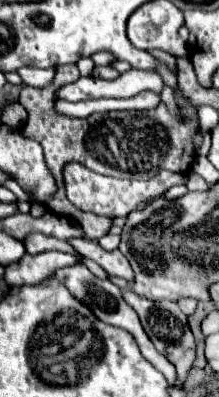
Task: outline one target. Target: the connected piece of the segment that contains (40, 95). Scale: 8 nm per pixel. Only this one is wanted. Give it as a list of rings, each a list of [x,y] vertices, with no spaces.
[[[68,64],[62,68],[56,68],[54,80],[44,88],[32,88],[22,84],[20,100],[22,106],[28,110],[28,122],[22,126],[22,134],[26,138],[32,138],[42,144],[46,164],[50,172],[54,174],[58,182],[58,192],[54,194],[54,200],[50,200],[48,208],[56,214],[76,218],[86,236],[102,236],[108,234],[108,230],[114,224],[114,218],[108,216],[96,216],[96,214],[84,214],[82,210],[74,208],[70,200],[66,198],[62,190],[62,168],[68,162],[80,162],[86,168],[114,178],[138,178],[146,180],[148,176],[154,176],[158,172],[134,172],[134,170],[148,170],[148,162],[156,162],[158,170],[170,170],[186,174],[194,162],[194,146],[192,146],[192,126],[182,118],[176,120],[168,114],[164,104],[158,104],[154,110],[144,112],[106,112],[106,114],[92,114],[88,118],[70,118],[60,112],[56,112],[56,96],[54,92],[62,84],[70,84],[80,78],[80,70],[76,64]]]

